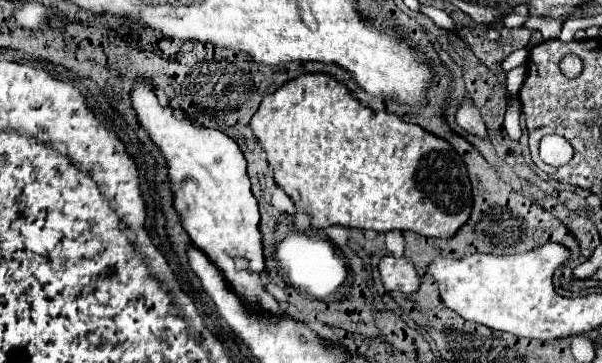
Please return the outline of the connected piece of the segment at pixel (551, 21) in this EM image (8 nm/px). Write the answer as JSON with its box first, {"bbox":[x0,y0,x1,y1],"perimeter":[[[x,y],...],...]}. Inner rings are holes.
{"bbox":[523,18,562,40],"perimeter":[[[528,18],[523,27],[540,30],[544,40],[552,40],[552,38],[558,38],[560,28],[562,28],[562,20],[556,20],[556,18]]]}

